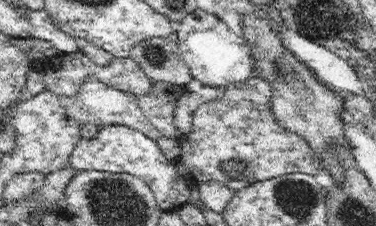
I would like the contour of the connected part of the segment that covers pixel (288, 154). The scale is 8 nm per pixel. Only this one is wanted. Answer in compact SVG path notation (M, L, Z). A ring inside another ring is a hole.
M251 77L217 87L219 96L201 104L194 112L192 130L180 139L179 161L189 169L197 181L218 181L226 183L234 191L252 186L254 183L277 178L285 174L307 174L316 176L323 168L318 153L308 140L288 131L273 115L273 89L263 77Z

